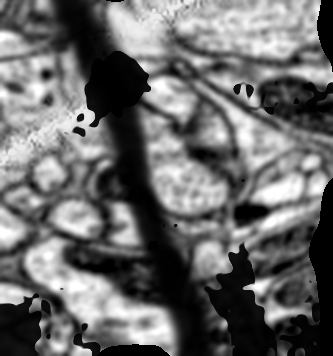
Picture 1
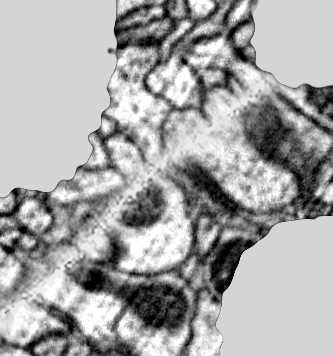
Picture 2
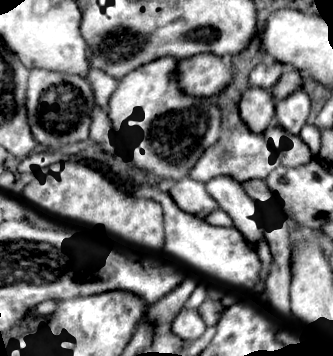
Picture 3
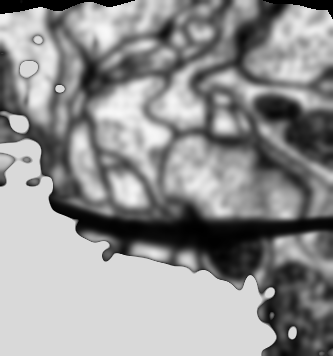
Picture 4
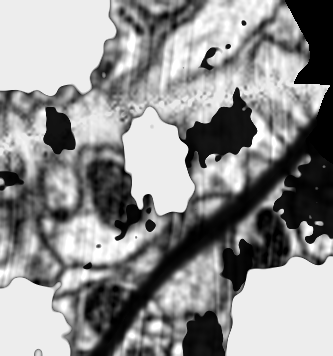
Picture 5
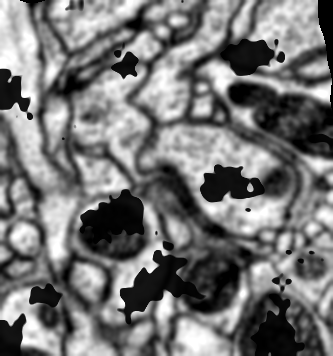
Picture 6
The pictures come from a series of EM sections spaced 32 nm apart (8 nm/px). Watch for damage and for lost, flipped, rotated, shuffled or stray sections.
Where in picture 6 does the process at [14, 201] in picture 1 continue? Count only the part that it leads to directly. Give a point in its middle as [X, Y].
[20, 267]

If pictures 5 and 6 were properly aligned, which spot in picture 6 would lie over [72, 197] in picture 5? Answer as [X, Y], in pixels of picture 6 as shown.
[94, 276]

